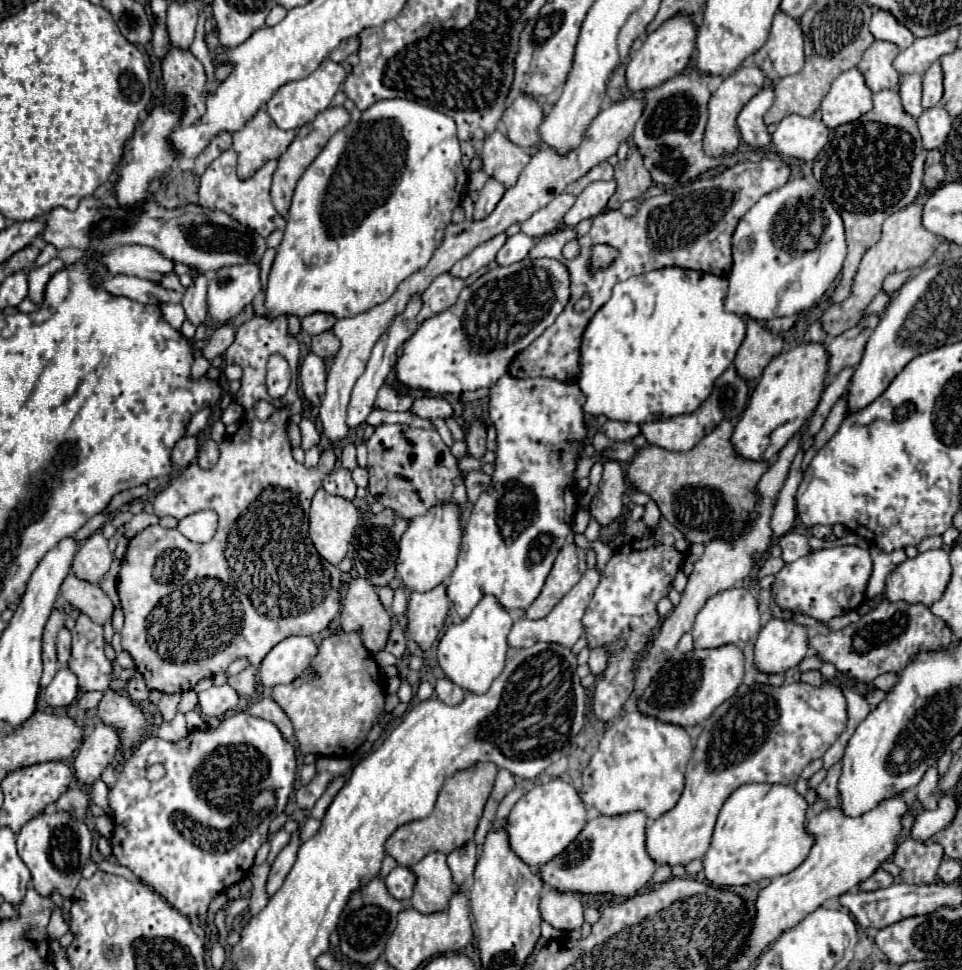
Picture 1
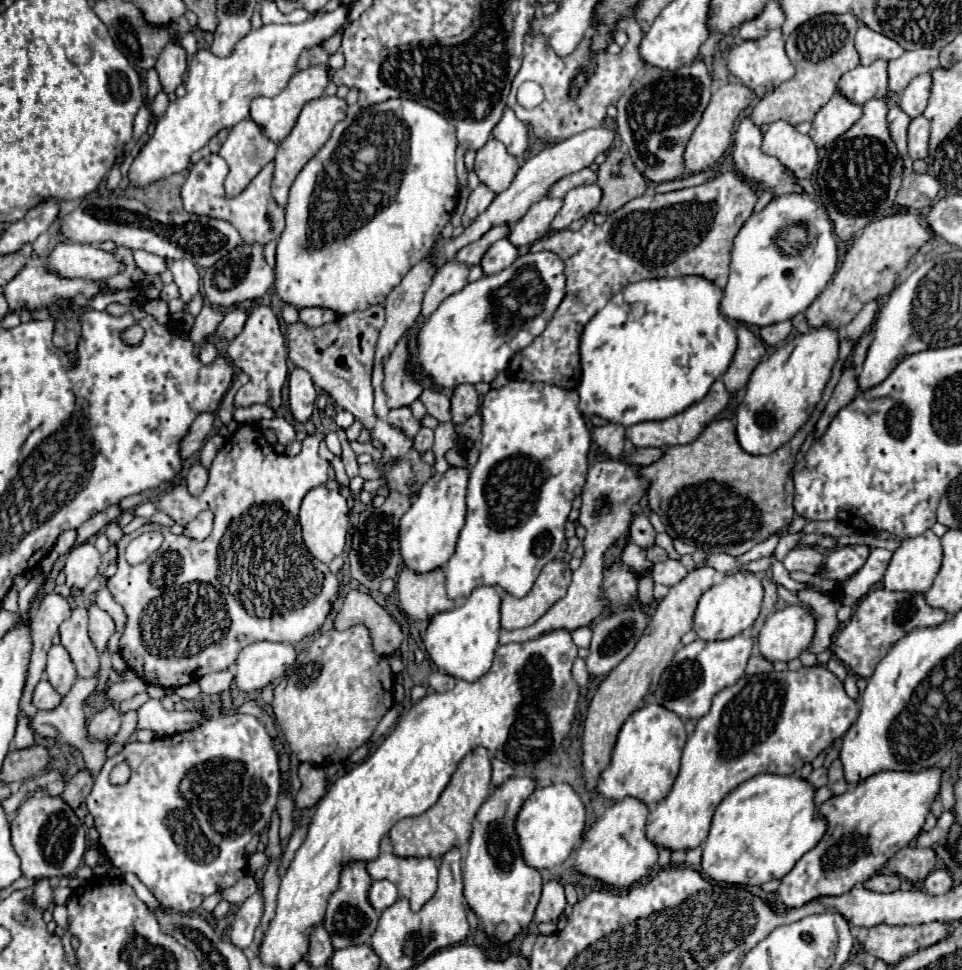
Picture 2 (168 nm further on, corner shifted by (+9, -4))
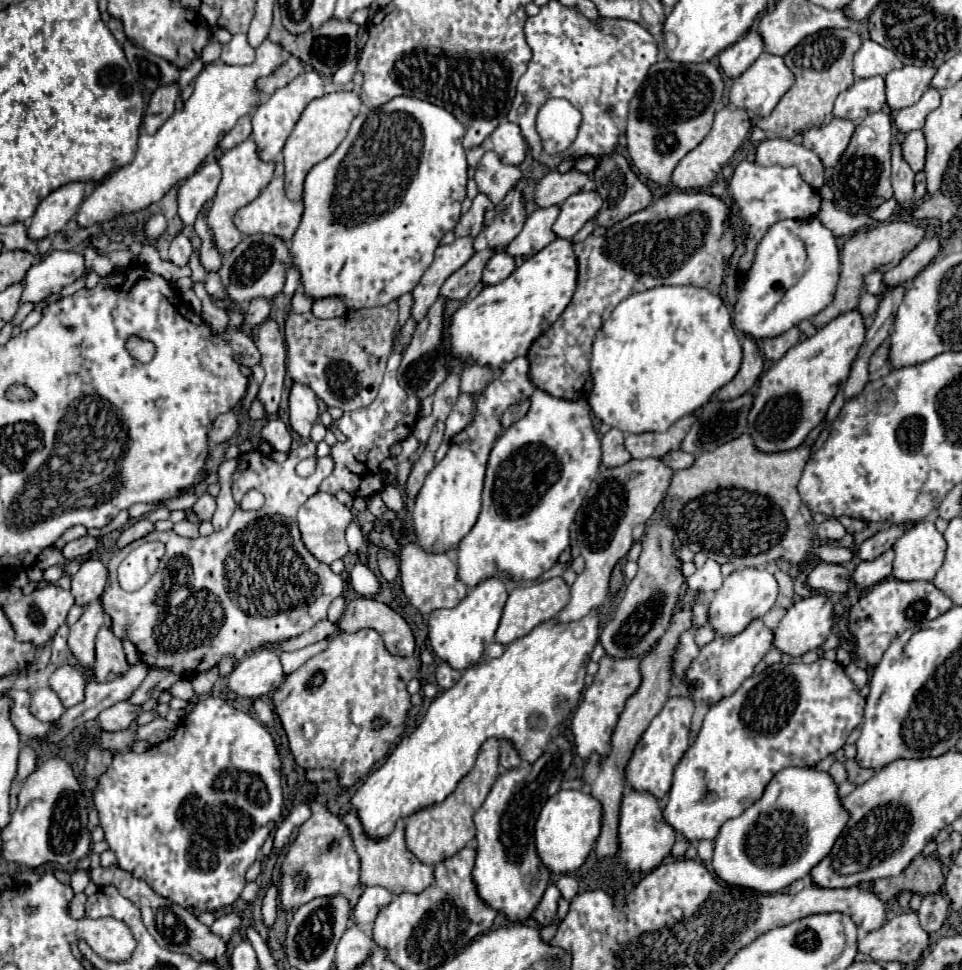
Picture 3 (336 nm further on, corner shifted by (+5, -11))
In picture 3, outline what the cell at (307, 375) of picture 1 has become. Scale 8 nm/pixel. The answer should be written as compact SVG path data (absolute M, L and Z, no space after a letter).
M294 383L290 391L290 425L292 429L308 439L312 425L318 419L318 397L316 393L302 383Z

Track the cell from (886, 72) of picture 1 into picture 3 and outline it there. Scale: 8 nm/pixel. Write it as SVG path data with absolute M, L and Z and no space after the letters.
M884 77L856 79L846 91L842 91L834 105L834 115L850 119L854 123L862 121L866 115L880 111L886 105Z

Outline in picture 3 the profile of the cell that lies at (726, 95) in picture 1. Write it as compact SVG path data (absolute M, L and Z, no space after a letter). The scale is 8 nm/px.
M724 107L716 113L714 117L714 125L712 125L712 131L704 137L704 141L692 149L680 163L678 167L674 169L674 175L672 175L672 183L678 187L678 189L700 189L700 187L706 187L710 185L712 181L716 181L720 169L724 167L724 163L736 153L736 149L742 145L742 141L746 139L750 131L750 115L748 111L740 109L740 107Z

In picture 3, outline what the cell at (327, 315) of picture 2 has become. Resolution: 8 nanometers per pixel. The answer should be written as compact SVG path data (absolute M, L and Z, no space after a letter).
M338 297L318 299L318 301L314 301L314 305L312 305L312 313L314 313L318 319L334 319L334 317L344 315L344 311L346 311L346 307L344 307L344 303L342 303Z

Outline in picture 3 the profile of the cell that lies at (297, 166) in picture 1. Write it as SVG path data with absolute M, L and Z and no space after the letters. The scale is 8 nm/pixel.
M334 91L334 93L328 93L320 99L314 99L312 103L308 103L308 107L304 109L300 121L296 123L294 131L290 133L290 137L284 145L284 167L286 167L284 189L286 189L288 199L292 199L292 201L302 199L302 183L304 183L306 173L316 163L320 163L322 159L332 155L334 149L342 143L352 119L358 115L360 105L362 105L360 97L354 91Z

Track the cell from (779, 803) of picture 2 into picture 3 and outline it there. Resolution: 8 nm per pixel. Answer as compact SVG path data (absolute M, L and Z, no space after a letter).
M786 767L772 777L758 801L720 827L712 867L730 885L760 893L784 891L796 879L806 877L830 853L846 821L848 813L842 809L836 783L828 773L808 767Z

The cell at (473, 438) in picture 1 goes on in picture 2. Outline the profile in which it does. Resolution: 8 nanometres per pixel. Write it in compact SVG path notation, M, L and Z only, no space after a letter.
M458 384L452 394L452 422L460 424L478 412L478 392L472 384Z

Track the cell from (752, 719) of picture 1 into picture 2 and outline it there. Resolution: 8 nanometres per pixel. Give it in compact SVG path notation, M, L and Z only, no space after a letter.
M814 664L810 668L802 666L796 672L772 670L768 674L742 676L734 686L728 686L720 694L716 694L710 712L698 720L694 734L684 746L680 772L672 790L648 816L648 838L654 844L670 850L688 850L700 846L710 832L714 810L724 800L724 796L728 796L736 786L754 778L756 774L790 776L798 772L804 764L812 762L824 748L828 748L836 738L844 736L856 716L858 702L846 694L844 684L822 664Z

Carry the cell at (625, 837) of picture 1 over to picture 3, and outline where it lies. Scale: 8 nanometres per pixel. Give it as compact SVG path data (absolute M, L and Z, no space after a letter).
M628 791L624 793L622 807L620 807L620 825L618 825L618 853L616 859L626 871L640 871L648 873L654 871L668 855L674 845L676 833L670 825L662 819L662 809L658 799L650 793Z

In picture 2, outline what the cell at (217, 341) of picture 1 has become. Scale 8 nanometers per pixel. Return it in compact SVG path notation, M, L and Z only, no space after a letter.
M244 308L228 310L224 320L222 320L222 324L216 330L216 336L226 338L226 340L234 340L242 332L242 328L246 324L246 318L248 318L248 312Z

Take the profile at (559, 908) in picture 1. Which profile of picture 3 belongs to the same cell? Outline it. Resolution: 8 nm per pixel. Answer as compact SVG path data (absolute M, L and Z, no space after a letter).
M552 883L548 889L546 889L546 893L544 893L544 897L542 897L542 901L540 901L540 905L536 907L536 911L534 911L534 919L538 921L538 925L550 925L552 921L554 921L554 917L556 917L556 911L558 911L558 901L560 901L560 891L558 891L558 887Z

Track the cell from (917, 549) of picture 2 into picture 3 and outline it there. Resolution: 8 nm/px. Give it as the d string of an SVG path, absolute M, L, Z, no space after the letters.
M920 521L894 543L894 553L898 581L932 581L944 563L946 541L932 521Z

